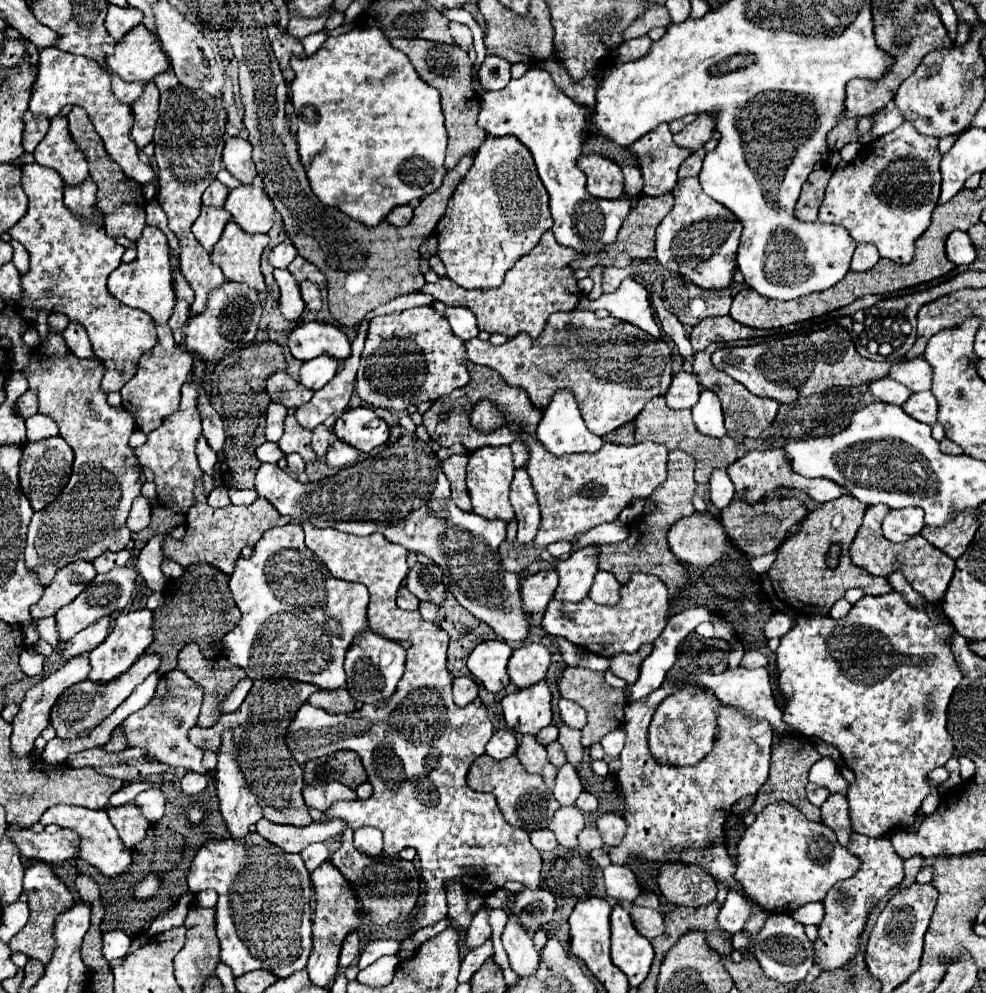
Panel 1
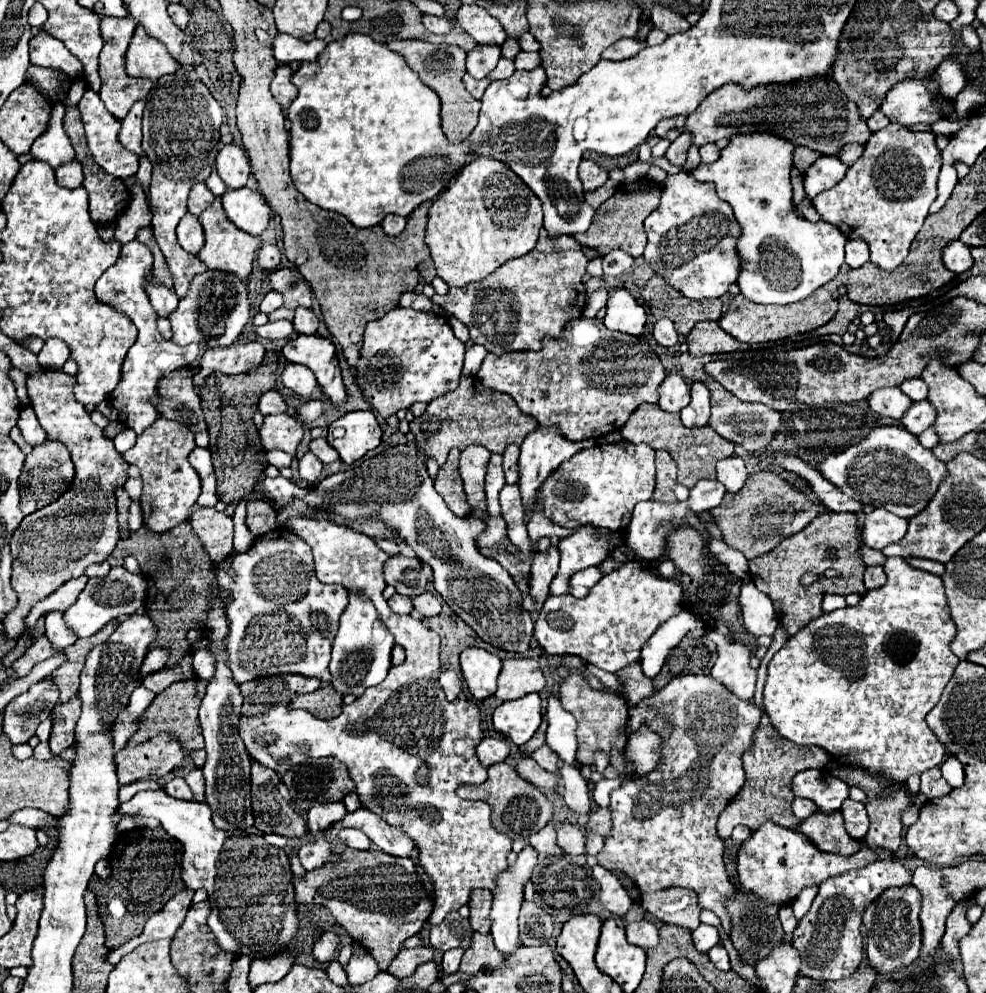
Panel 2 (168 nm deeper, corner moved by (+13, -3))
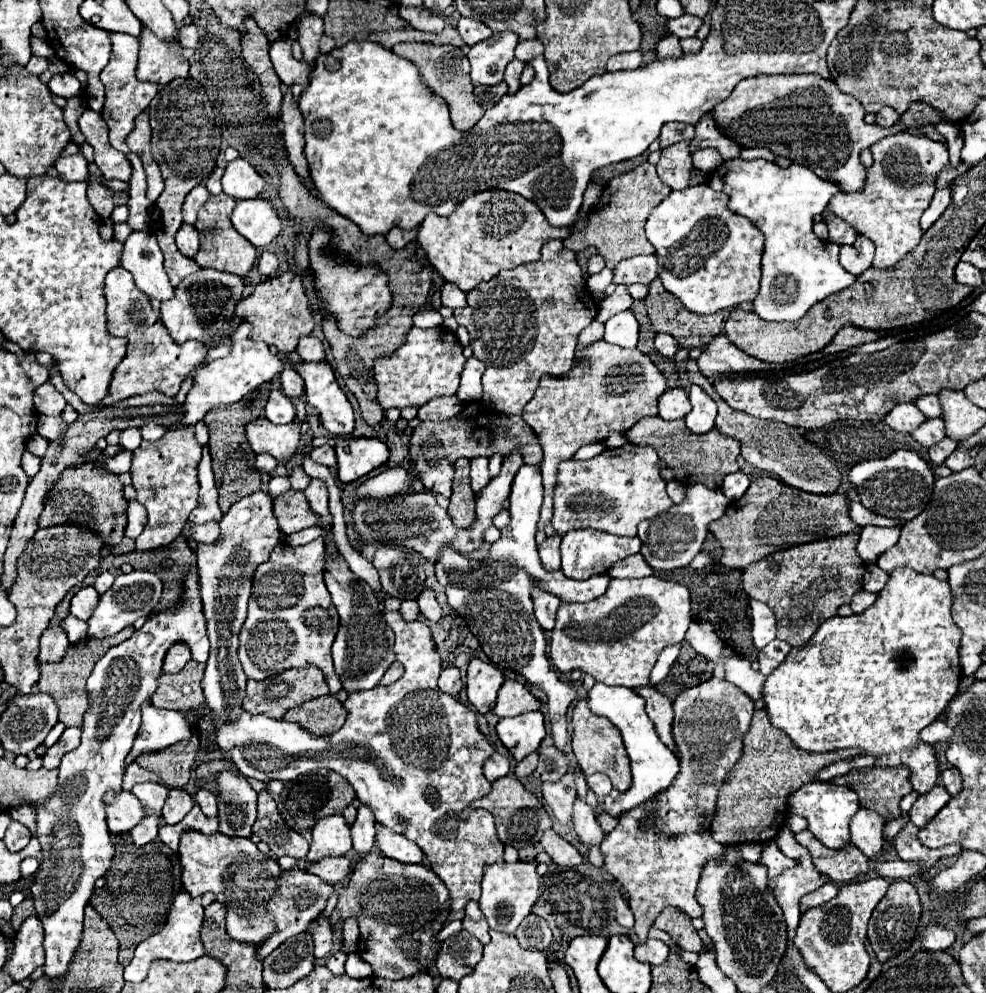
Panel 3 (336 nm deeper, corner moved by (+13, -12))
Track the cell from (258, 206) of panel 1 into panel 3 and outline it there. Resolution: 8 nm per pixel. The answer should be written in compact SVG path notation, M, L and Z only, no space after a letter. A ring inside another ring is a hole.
M262 198L238 200L232 212L232 224L256 248L270 244L282 230L276 210Z

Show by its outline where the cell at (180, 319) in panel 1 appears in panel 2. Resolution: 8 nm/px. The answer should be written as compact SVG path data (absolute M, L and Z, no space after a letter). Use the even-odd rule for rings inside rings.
M148 275L148 295L150 295L150 303L154 307L154 311L158 313L158 317L170 317L170 313L178 307L178 297L172 289L162 287L158 283L154 283L152 275Z

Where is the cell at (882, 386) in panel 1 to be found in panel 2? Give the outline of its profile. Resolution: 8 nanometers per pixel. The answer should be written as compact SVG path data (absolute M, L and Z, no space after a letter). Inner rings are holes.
M880 387L868 397L868 405L874 413L892 419L900 419L910 403L912 401L898 387Z

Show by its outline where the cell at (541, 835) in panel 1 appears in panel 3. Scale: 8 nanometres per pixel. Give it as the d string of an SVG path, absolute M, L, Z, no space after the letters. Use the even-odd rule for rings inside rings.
M502 862L502 864L490 864L482 876L482 896L478 900L482 914L486 916L492 930L500 930L506 934L514 934L518 924L530 914L532 906L538 900L538 888L540 878L536 872L536 864L528 862Z

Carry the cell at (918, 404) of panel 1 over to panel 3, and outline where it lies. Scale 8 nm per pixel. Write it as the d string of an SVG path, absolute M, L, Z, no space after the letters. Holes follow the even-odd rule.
M932 418L926 420L926 424L922 424L918 430L912 432L912 438L918 440L922 446L930 448L934 444L938 444L940 440L946 438L946 430L944 430L944 420L942 418Z

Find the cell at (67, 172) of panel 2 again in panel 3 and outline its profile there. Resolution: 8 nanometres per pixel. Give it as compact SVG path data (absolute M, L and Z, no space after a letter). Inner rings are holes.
M82 154L60 158L56 162L56 170L60 172L60 178L66 182L80 182L88 178L88 162Z

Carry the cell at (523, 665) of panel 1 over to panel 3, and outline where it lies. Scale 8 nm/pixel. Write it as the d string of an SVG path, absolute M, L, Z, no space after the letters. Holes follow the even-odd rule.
M506 680L498 692L494 714L498 718L512 718L524 712L538 710L540 702L528 692L528 688L516 680Z

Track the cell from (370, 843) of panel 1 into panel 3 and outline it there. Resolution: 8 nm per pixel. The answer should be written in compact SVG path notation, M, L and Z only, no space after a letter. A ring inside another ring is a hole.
M356 800L358 804L358 818L352 824L352 838L354 838L354 850L360 854L366 854L372 850L374 846L374 836L376 836L376 818L370 812L370 806L362 804L360 800Z

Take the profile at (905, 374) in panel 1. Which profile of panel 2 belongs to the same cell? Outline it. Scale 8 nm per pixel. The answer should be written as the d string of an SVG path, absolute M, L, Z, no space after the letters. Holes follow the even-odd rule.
M914 377L914 379L902 381L900 391L906 393L912 401L922 401L922 399L926 399L926 395L928 395L928 385L926 385L920 377Z

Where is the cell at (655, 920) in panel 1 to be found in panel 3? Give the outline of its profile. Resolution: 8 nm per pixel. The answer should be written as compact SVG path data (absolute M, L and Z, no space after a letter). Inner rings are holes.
M646 940L644 944L638 944L634 950L636 960L646 962L650 966L658 966L662 964L670 954L670 948L662 942L662 940Z

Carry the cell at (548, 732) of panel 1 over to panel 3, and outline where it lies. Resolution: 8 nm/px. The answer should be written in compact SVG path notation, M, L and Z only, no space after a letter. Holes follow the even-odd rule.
M534 752L534 754L526 756L522 762L518 762L518 764L516 764L516 768L514 768L514 774L516 774L518 778L526 778L526 776L530 776L530 774L534 772L536 764L538 764L538 754Z

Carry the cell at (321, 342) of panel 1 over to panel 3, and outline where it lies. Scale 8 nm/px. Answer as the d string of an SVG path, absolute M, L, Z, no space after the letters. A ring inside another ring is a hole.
M300 362L296 366L304 380L304 394L312 408L318 410L322 426L330 434L352 434L354 432L354 412L352 406L336 382L334 370L328 362Z

